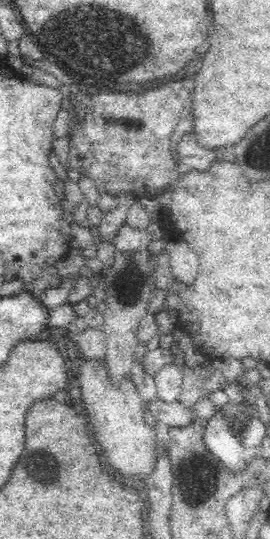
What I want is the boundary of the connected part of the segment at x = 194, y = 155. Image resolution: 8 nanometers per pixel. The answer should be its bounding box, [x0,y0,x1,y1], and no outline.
[176,130,217,173]

